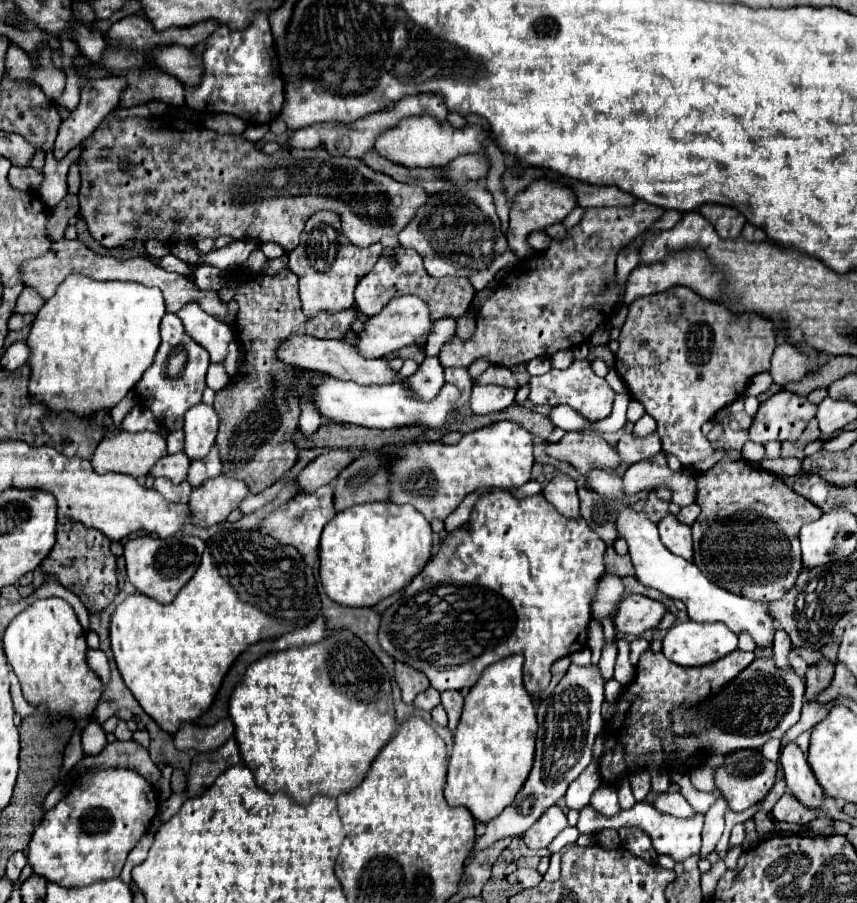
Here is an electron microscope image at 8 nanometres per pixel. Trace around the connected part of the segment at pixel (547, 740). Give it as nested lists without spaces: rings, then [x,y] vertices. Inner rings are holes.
[[[571,665],[563,675],[555,691],[539,703],[537,709],[537,751],[533,769],[517,793],[513,803],[495,819],[485,825],[485,833],[477,839],[473,855],[491,847],[503,837],[523,835],[559,797],[565,795],[567,787],[583,773],[583,769],[593,761],[593,743],[603,729],[601,705],[605,701],[605,679],[597,665],[579,667]]]

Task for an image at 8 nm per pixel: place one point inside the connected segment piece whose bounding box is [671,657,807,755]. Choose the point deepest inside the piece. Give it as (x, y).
(763, 701)

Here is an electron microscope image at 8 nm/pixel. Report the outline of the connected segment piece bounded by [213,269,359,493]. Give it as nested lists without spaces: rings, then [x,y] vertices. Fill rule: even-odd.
[[[243,269],[233,271],[233,281],[237,283],[235,287],[235,301],[239,305],[239,315],[237,315],[237,325],[235,325],[235,335],[239,345],[243,347],[245,361],[239,367],[237,375],[231,379],[225,389],[217,391],[215,397],[215,411],[219,413],[221,425],[219,425],[219,451],[221,451],[221,461],[223,461],[223,473],[231,477],[239,477],[241,481],[247,481],[251,493],[261,493],[267,487],[271,487],[281,475],[285,475],[297,461],[297,445],[293,441],[293,435],[299,429],[299,415],[301,415],[301,399],[307,399],[309,403],[315,403],[313,395],[313,375],[319,375],[319,371],[297,371],[295,365],[283,363],[277,357],[279,345],[291,337],[291,335],[315,335],[319,339],[345,339],[345,335],[351,331],[353,321],[359,319],[359,311],[355,307],[339,313],[327,313],[321,311],[319,317],[307,317],[301,309],[299,293],[297,293],[297,277],[291,271],[277,273],[273,277],[269,275],[253,275]]]

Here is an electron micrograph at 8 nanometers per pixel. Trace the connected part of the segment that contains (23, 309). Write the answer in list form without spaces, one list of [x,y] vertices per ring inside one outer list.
[[[25,287],[17,299],[17,313],[37,313],[43,307],[43,297],[33,289],[33,287]]]

